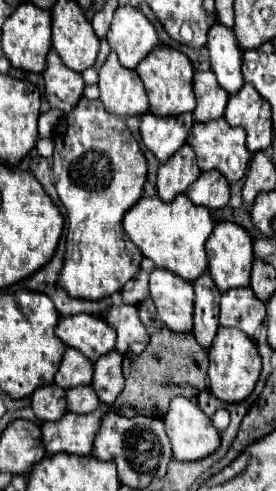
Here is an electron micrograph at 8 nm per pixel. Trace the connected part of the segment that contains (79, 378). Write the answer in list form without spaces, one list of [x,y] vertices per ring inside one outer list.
[[[66,347],[62,363],[56,371],[54,383],[62,389],[78,387],[78,385],[88,385],[92,381],[92,361],[88,361],[82,353],[78,353],[72,347]]]

